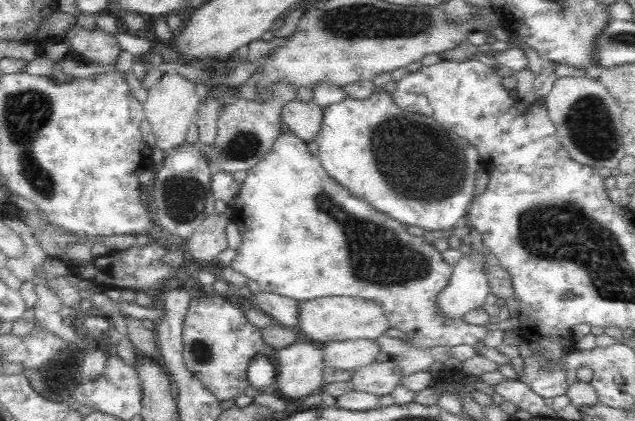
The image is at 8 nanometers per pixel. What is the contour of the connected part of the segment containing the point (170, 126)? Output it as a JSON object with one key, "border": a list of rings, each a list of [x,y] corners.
{"border":[[[170,72],[164,74],[152,88],[148,89],[147,100],[143,103],[144,114],[152,127],[156,147],[164,153],[186,143],[189,125],[194,121],[194,115],[201,104],[195,86],[196,84],[178,73]]]}

